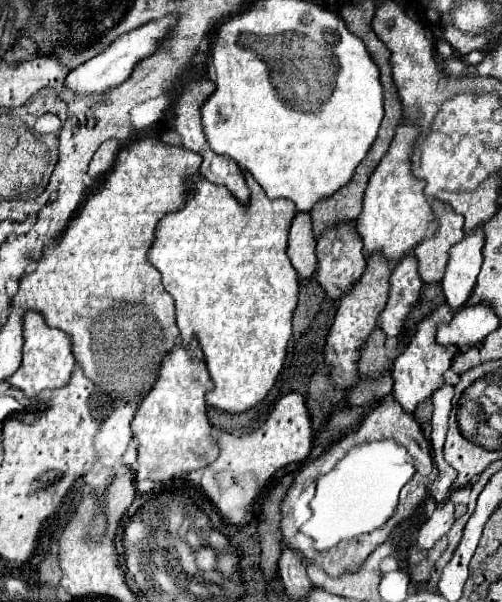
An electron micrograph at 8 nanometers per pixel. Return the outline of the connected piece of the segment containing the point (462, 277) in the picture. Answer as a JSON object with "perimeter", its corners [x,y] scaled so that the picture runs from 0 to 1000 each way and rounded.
{"perimeter":[[[962,380],[926,390],[926,397],[898,410],[898,424],[882,457],[882,487],[898,513],[922,510],[942,490],[946,467],[962,437]]]}

